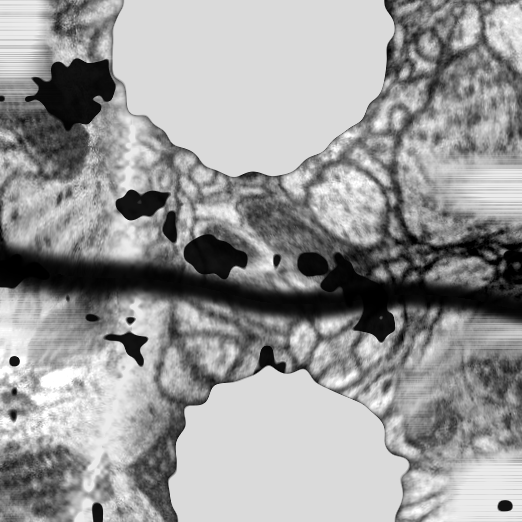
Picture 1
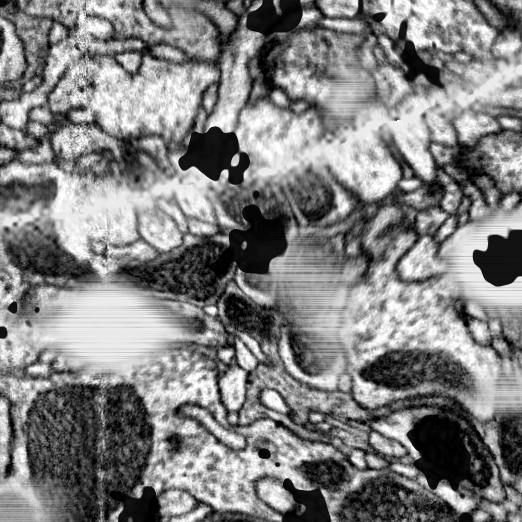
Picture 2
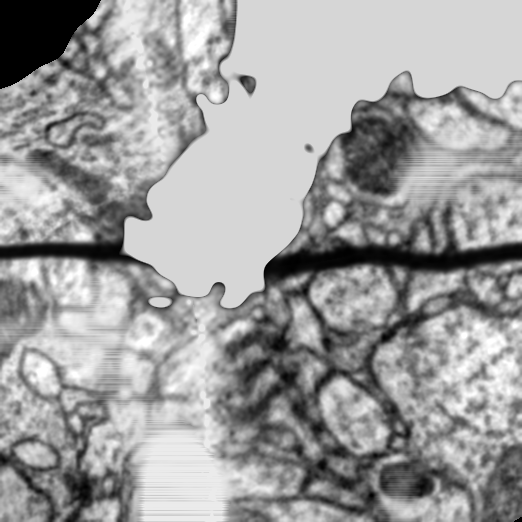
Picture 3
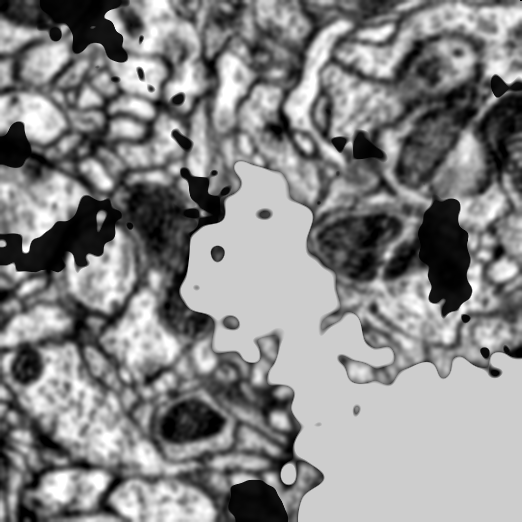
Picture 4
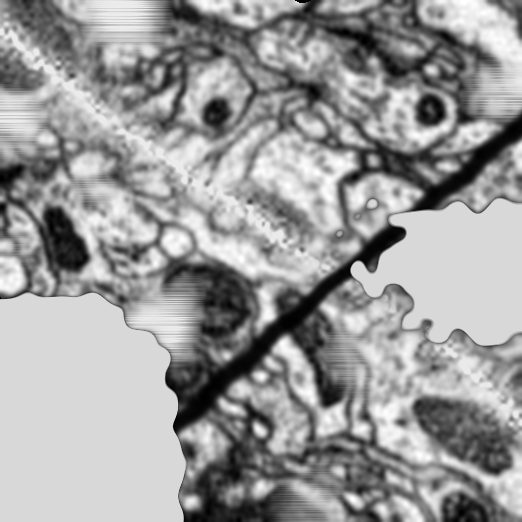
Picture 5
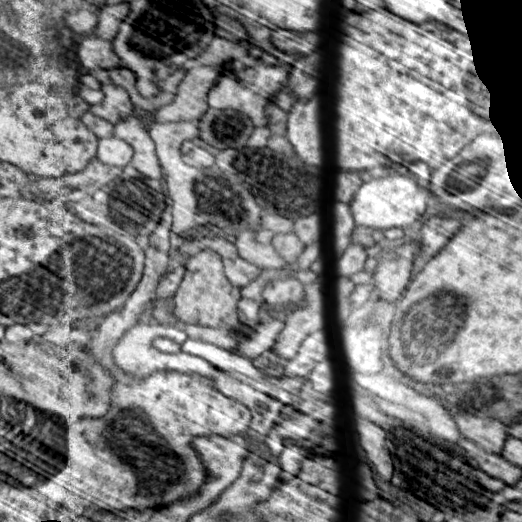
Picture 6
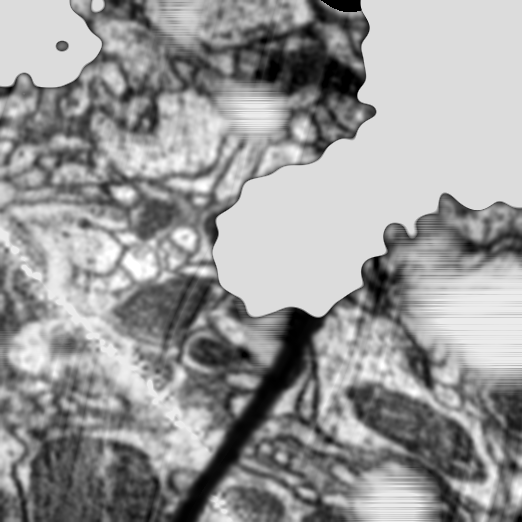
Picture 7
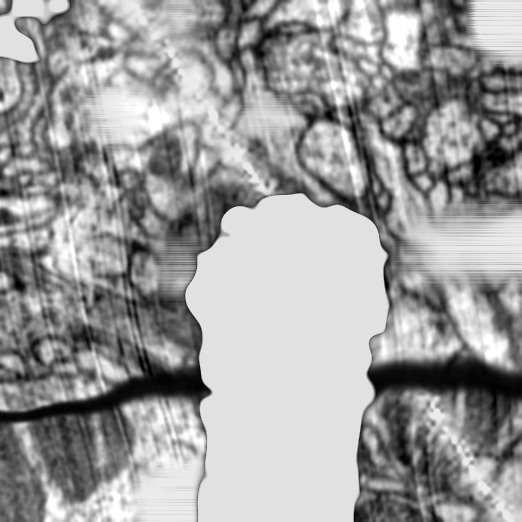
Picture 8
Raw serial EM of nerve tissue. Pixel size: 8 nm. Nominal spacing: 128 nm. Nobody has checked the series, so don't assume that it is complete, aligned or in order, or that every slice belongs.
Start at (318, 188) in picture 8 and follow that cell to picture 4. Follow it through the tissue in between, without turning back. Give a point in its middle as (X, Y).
(138, 339)

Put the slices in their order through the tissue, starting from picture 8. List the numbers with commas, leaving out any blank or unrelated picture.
8, 2, 7, 5, 4, 6, 1, 3

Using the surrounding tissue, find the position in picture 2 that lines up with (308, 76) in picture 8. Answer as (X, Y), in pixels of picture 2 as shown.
(308, 74)

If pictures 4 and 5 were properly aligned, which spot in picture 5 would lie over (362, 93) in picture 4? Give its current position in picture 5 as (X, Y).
(216, 494)

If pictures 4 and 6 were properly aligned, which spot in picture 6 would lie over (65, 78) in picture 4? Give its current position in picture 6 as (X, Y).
(390, 251)

